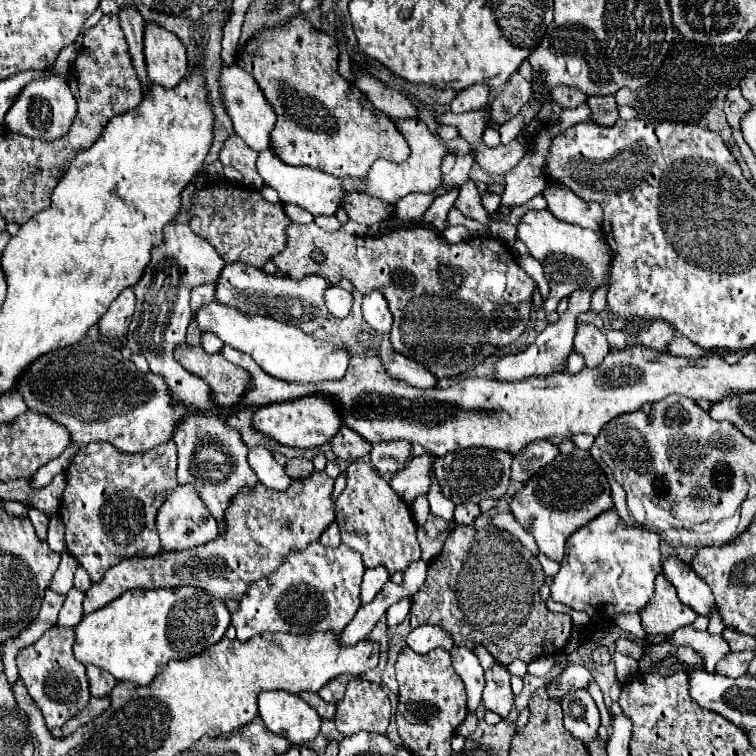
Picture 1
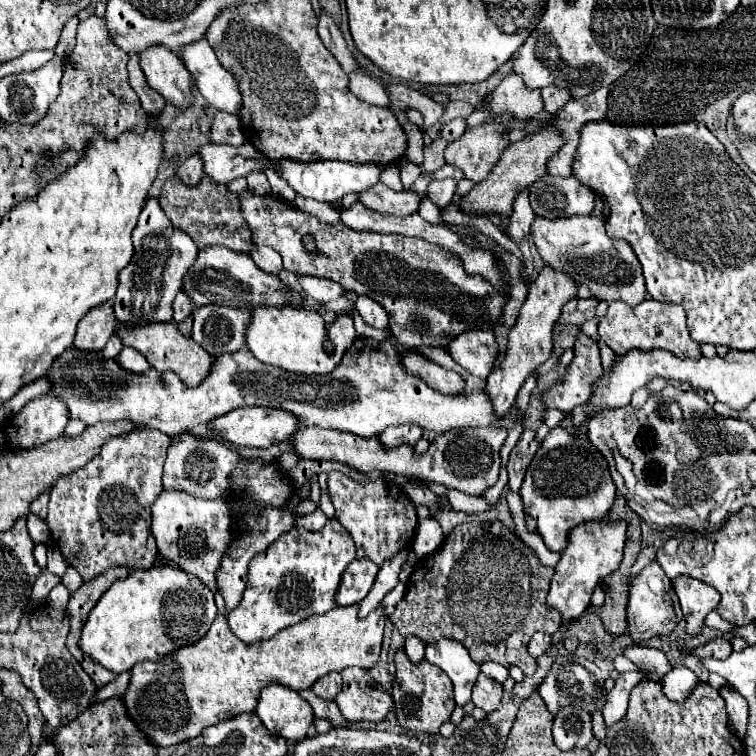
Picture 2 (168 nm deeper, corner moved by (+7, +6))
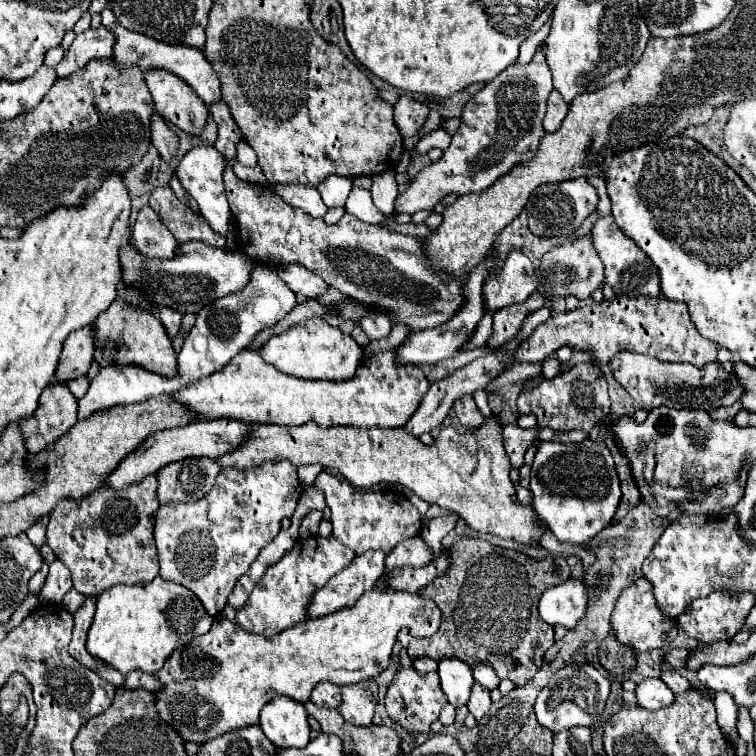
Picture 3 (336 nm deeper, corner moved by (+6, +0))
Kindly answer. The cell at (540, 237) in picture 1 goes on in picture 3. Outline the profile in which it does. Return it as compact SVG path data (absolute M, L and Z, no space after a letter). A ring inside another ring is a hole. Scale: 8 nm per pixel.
M612 215L598 219L598 223L592 229L592 239L606 267L606 285L612 285L616 293L626 293L626 295L638 295L638 293L658 295L660 293L658 267L646 257L646 253L630 237L626 237L620 231L620 227L616 227L616 221Z

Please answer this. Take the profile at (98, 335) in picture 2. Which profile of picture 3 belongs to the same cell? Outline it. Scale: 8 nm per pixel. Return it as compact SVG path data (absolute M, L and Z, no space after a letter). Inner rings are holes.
M92 327L78 329L68 335L64 349L60 353L60 361L56 367L58 383L84 377L94 355L94 331Z

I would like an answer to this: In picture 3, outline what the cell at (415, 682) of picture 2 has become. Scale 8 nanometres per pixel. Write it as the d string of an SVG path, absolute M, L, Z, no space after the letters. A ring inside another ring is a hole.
M408 667L408 669L400 669L394 677L394 681L390 683L388 687L388 693L386 693L386 711L388 711L388 717L402 725L406 731L410 733L428 733L430 731L430 725L438 719L438 713L440 709L446 705L446 695L442 693L440 689L440 683L438 683L438 673L418 673L414 667Z

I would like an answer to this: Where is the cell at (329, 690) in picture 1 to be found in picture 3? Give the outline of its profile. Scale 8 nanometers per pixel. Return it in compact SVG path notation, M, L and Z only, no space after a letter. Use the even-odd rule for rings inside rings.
M318 683L312 691L310 701L316 707L326 707L326 709L338 709L340 707L340 687L334 683Z

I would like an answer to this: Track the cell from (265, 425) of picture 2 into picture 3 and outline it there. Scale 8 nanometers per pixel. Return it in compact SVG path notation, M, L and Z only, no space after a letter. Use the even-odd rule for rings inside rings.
M200 419L200 421L192 421L190 425L184 427L172 427L172 429L164 429L154 433L152 437L148 437L142 445L138 445L130 455L126 455L122 459L122 463L104 479L108 489L122 489L128 487L132 483L142 481L146 475L156 473L158 469L162 469L168 463L174 461L182 461L188 457L220 457L228 451L232 451L236 445L240 445L246 439L246 433L250 431L250 425L246 423L238 423L236 419Z

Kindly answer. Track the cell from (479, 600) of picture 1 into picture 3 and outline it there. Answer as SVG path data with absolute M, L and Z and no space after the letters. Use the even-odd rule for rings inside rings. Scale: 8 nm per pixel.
M456 537L450 549L452 549L450 569L420 591L420 595L438 601L438 607L442 611L442 629L434 637L426 639L410 637L410 633L400 631L398 633L400 645L408 651L410 657L426 655L436 661L440 661L442 657L458 657L468 665L486 663L496 671L500 679L510 679L516 687L522 687L536 675L536 671L542 665L546 649L554 643L554 629L542 621L538 613L538 601L548 587L560 585L570 577L568 561L564 557L548 557L536 563L518 551L510 553L502 547L492 545L490 541L474 537Z

